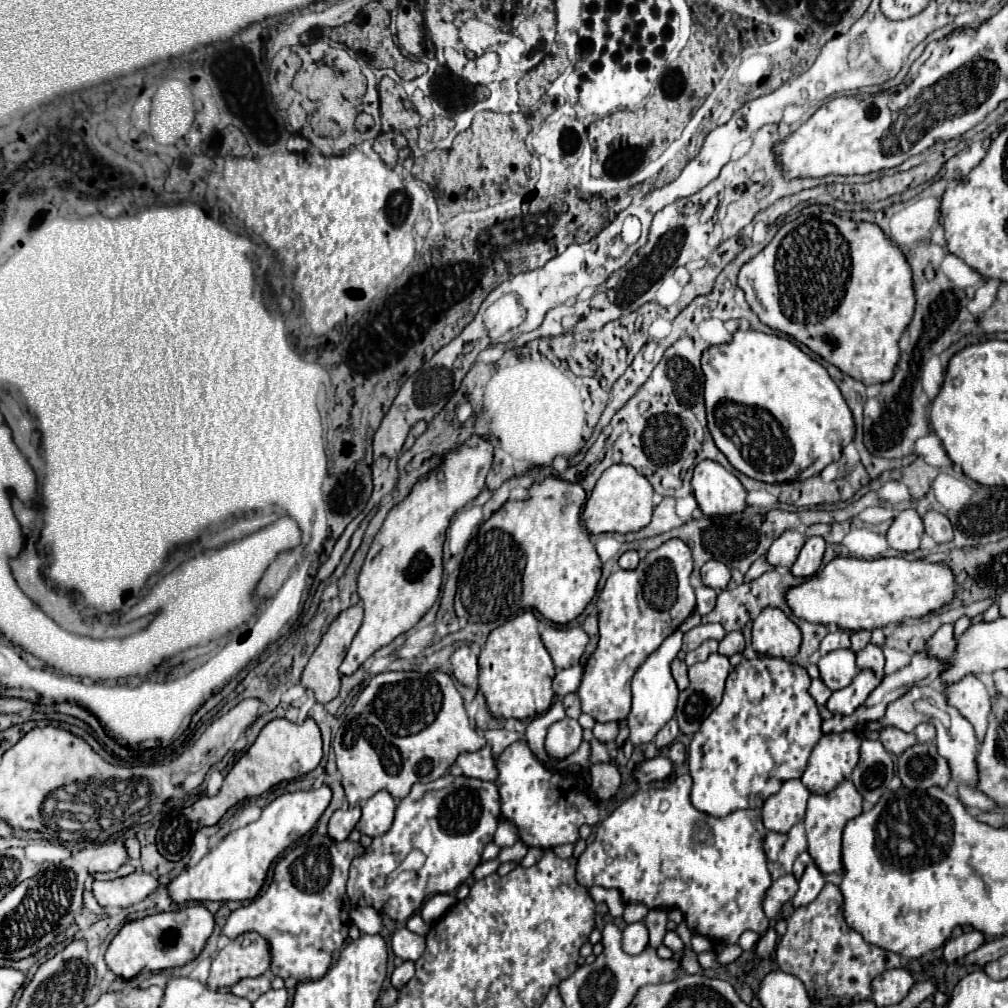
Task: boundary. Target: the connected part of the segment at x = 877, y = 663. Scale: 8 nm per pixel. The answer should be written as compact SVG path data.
M868 643L862 651L858 651L856 653L856 665L858 665L858 669L872 669L872 671L876 671L878 675L884 675L884 653L882 653L882 649L878 647L878 645L872 645L872 643Z

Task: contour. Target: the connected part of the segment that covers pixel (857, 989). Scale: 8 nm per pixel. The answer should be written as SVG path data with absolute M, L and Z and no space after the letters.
M826 883L812 903L798 907L786 919L788 931L780 937L776 947L776 961L780 969L798 977L810 997L830 1007L848 1007L852 1003L868 999L874 975L902 965L896 953L866 943L858 931L850 929L842 919L840 905L842 893L836 885Z

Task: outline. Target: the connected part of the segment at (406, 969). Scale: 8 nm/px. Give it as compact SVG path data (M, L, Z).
M404 961L400 967L394 969L394 973L392 973L392 985L396 989L402 989L412 979L412 975L414 975L414 963L412 961Z

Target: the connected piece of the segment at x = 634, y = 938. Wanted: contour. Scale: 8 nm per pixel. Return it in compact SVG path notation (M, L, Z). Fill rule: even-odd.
M642 921L626 925L626 929L622 931L622 949L630 955L638 955L644 951L646 945L648 945L646 925Z

